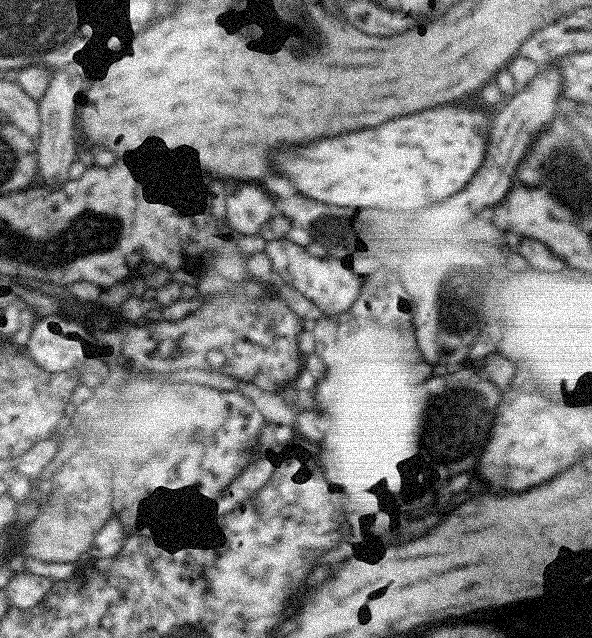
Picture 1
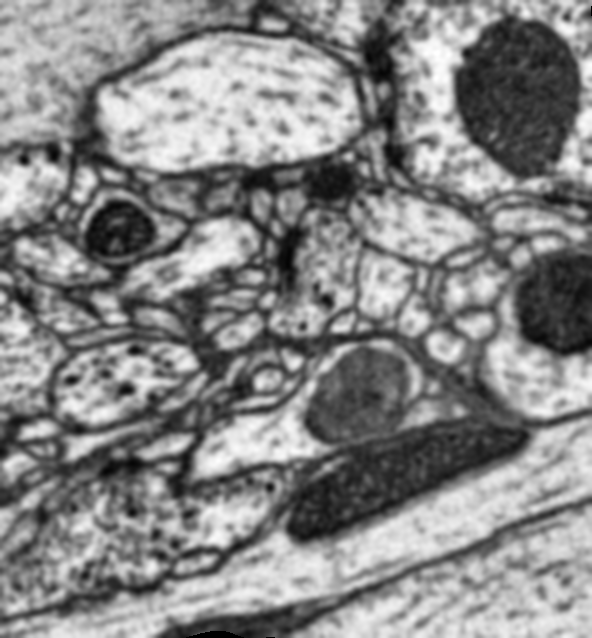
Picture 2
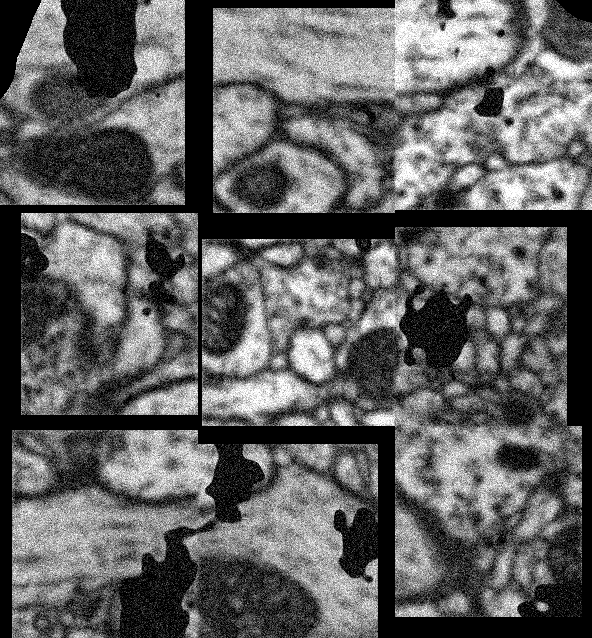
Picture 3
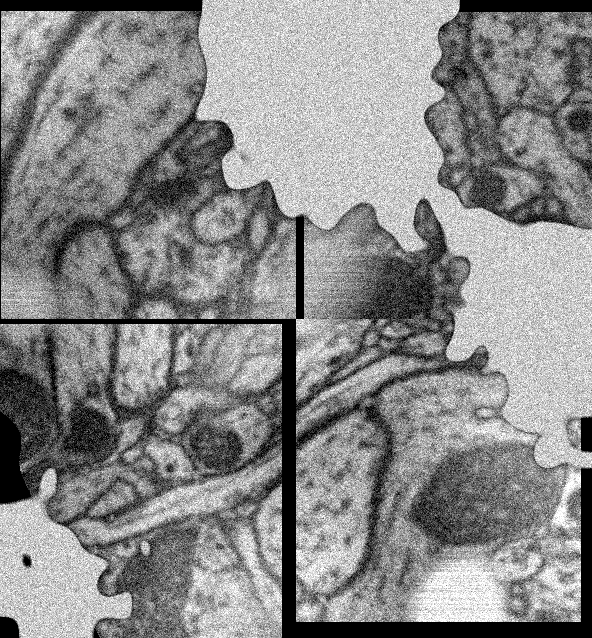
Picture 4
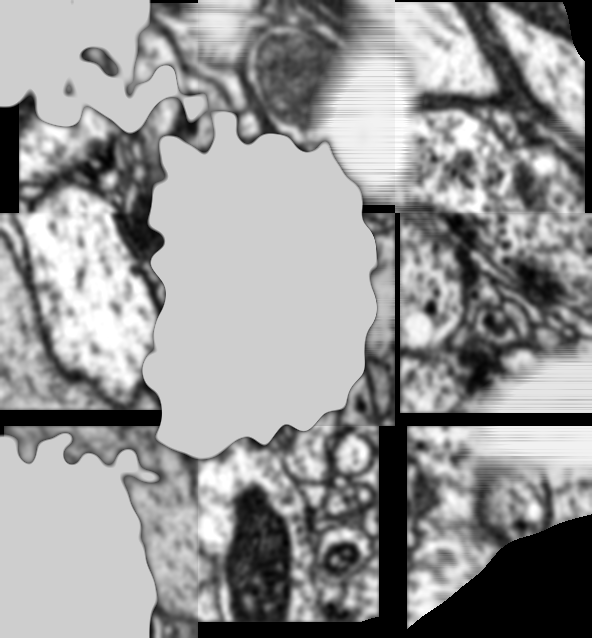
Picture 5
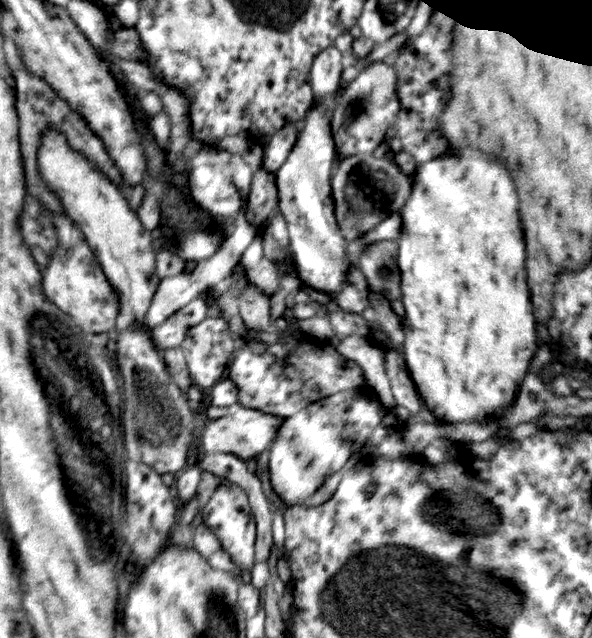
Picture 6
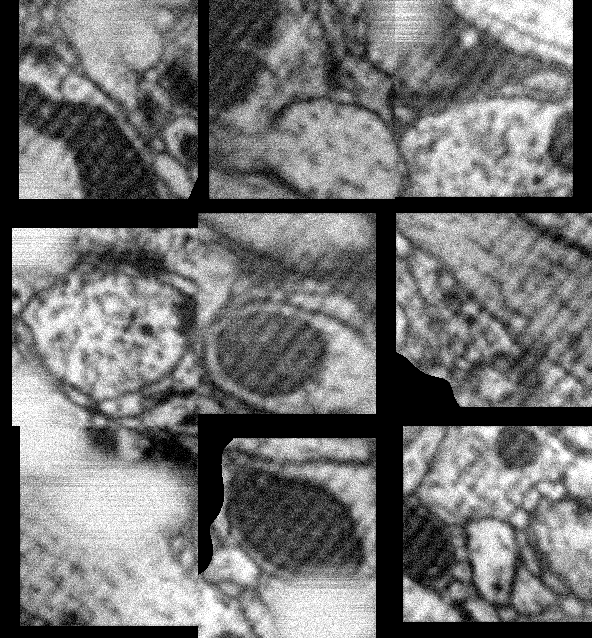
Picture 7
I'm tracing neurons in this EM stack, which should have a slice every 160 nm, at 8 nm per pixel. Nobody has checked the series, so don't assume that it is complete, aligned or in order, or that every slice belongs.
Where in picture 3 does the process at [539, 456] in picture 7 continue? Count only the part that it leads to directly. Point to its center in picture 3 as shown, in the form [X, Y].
[310, 293]

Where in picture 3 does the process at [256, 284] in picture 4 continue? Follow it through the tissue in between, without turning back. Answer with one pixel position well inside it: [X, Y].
[384, 264]

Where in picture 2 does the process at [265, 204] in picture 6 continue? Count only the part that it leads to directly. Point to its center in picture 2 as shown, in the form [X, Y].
[92, 337]

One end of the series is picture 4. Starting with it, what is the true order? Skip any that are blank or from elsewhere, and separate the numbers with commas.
4, 3, 1, 7, 5, 2, 6

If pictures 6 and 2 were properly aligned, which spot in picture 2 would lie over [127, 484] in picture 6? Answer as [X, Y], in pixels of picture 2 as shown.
[430, 417]

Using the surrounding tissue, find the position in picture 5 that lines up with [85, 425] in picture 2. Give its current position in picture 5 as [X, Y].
[447, 283]

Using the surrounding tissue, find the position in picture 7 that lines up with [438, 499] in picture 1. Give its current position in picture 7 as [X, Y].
[329, 307]

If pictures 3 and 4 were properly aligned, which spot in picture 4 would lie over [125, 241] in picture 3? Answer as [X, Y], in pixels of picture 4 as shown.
[141, 492]

